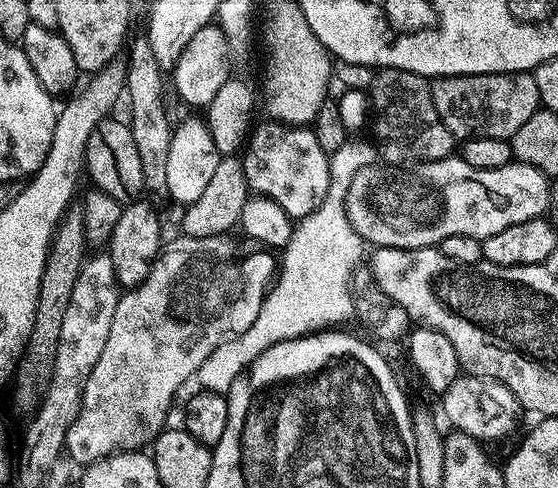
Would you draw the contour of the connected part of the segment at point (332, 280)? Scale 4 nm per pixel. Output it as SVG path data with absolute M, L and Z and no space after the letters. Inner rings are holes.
M348 139L340 151L329 154L330 189L322 198L317 209L301 218L294 225L294 233L290 242L284 246L284 255L280 257L280 268L276 280L269 287L263 299L259 315L248 327L248 331L240 331L221 341L204 359L196 374L197 384L213 393L229 394L232 383L247 366L260 356L268 347L281 341L305 337L308 333L330 331L341 321L354 317L354 300L350 294L350 279L355 269L364 261L362 248L364 242L346 218L346 198L342 189L348 191L346 181L352 183L356 175L357 165L360 169L367 164L366 145L362 141Z

